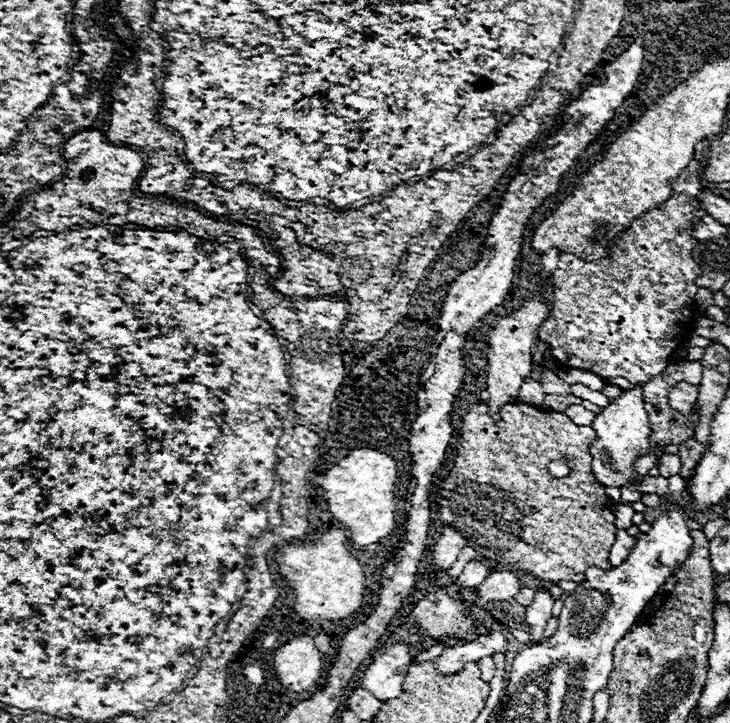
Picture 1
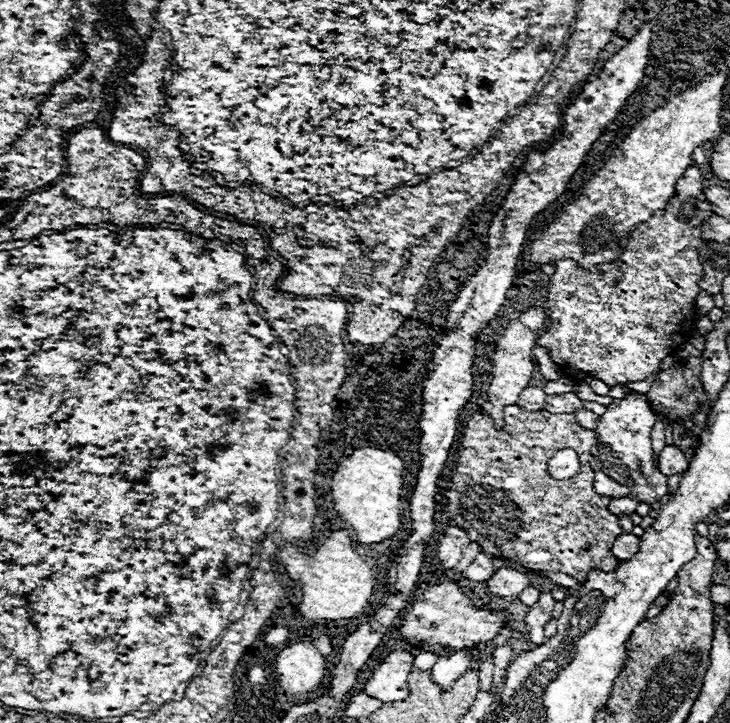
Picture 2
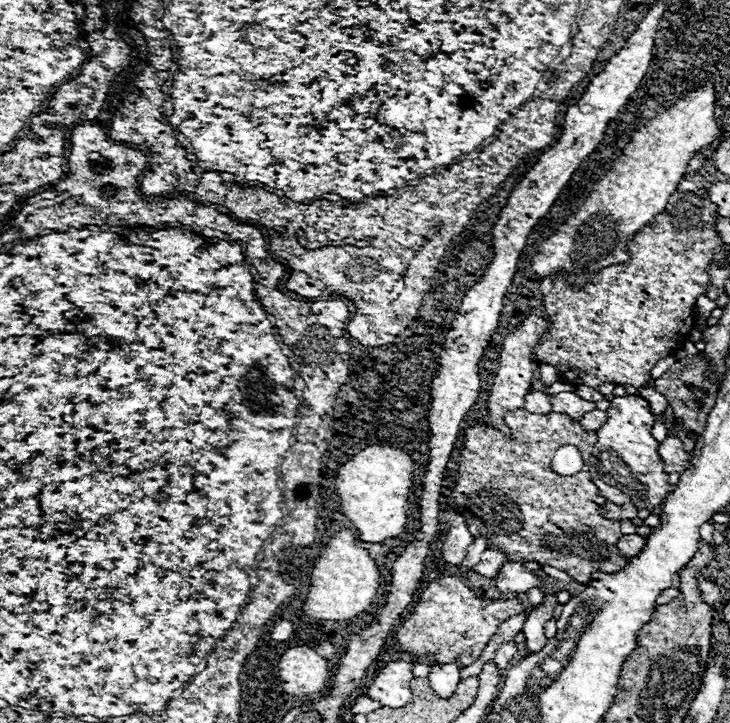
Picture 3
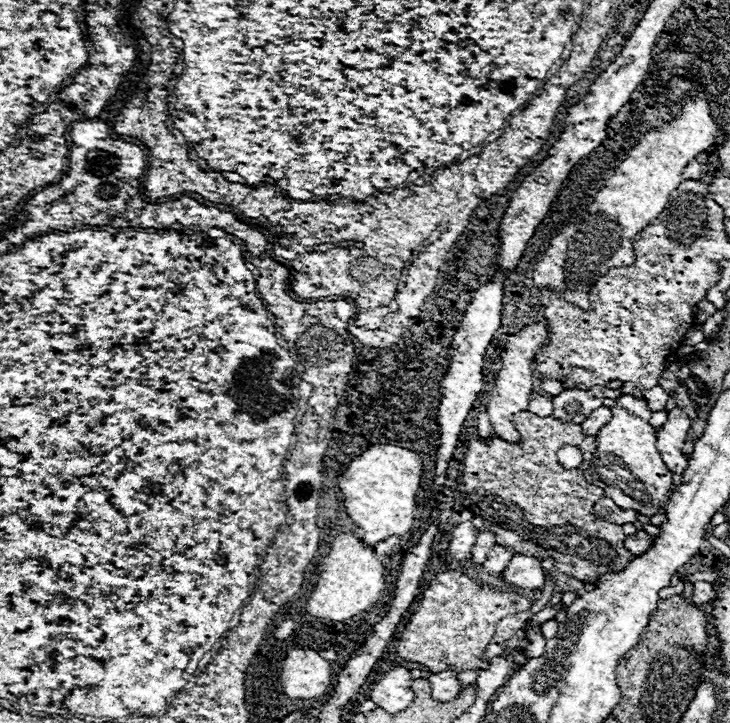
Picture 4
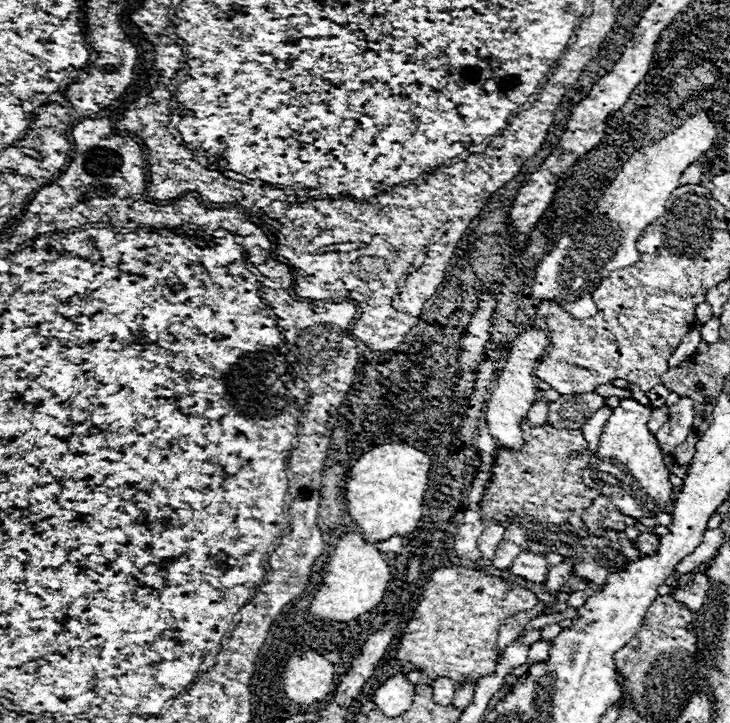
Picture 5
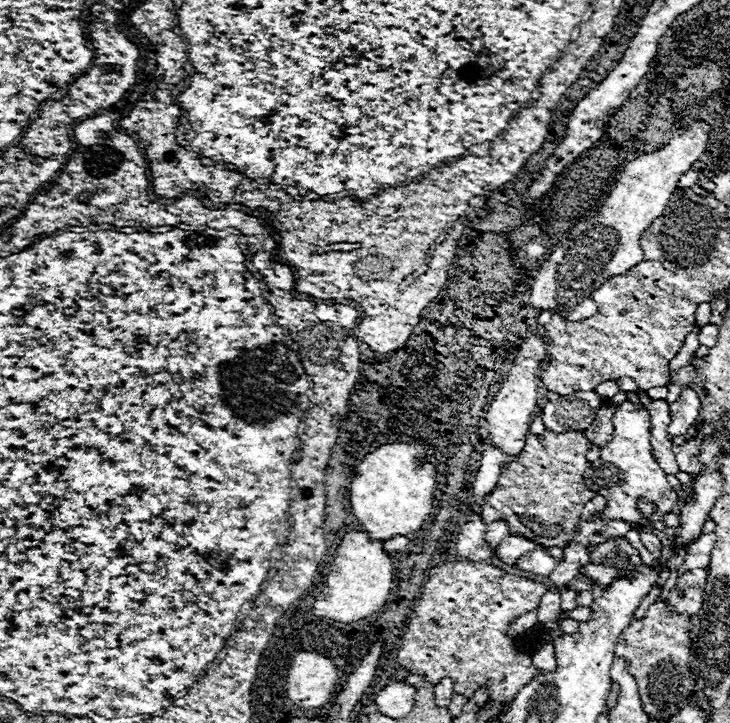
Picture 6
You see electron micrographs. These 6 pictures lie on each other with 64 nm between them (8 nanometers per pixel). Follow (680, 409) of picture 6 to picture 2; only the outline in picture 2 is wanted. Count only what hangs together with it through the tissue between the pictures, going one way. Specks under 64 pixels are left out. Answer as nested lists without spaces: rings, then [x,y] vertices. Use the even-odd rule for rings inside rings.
[[[666,446],[660,452],[660,472],[664,476],[672,476],[672,474],[682,474],[688,468],[688,460],[682,454],[682,450],[678,446]]]

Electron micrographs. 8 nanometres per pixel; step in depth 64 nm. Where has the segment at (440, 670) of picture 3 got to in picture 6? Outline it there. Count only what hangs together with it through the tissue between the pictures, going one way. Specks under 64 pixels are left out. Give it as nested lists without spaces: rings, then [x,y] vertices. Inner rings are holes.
[[[444,678],[440,680],[436,686],[434,686],[434,698],[436,698],[436,704],[438,706],[448,706],[452,702],[452,696],[454,696],[454,690],[452,690],[452,680],[450,678]]]

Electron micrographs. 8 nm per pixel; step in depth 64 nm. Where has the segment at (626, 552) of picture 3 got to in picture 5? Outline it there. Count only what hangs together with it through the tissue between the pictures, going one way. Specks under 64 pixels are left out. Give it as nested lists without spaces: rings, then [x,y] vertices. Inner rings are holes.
[[[642,532],[640,536],[638,536],[638,542],[636,544],[632,544],[636,550],[640,550],[642,554],[652,554],[652,552],[656,552],[656,548],[658,548],[658,536],[656,534],[650,534],[650,532]]]

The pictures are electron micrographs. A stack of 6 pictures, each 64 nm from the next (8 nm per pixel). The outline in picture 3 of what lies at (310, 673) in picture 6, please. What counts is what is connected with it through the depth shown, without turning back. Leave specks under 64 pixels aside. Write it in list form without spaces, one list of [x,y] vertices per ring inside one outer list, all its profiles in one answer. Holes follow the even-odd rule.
[[[294,646],[280,656],[278,674],[286,694],[308,696],[324,688],[328,680],[328,662],[310,646]]]

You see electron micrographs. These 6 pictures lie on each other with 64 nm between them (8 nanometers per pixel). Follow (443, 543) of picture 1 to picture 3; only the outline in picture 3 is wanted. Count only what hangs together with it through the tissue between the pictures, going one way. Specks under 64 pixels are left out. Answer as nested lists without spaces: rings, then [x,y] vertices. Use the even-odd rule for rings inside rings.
[[[466,524],[460,526],[452,526],[446,534],[444,546],[442,546],[442,560],[450,566],[458,566],[464,560],[466,548],[474,542],[470,530],[466,528]]]

